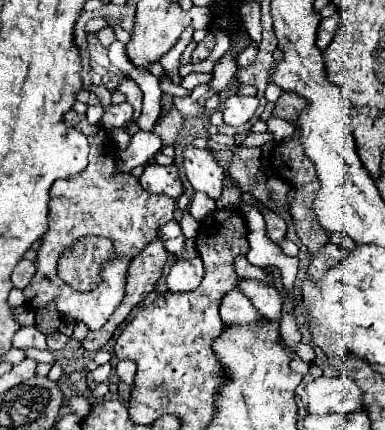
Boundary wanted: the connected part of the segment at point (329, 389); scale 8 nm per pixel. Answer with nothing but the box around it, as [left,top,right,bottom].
[306,377,362,413]

